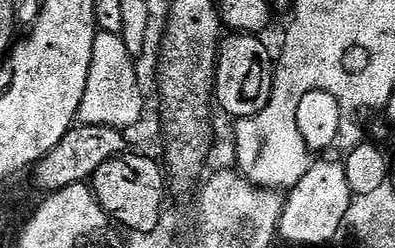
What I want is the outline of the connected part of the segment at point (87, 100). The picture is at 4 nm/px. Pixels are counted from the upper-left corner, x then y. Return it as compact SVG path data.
M102 29L96 32L90 54L89 77L77 116L81 125L104 125L124 131L141 119L146 111L146 99L138 86L134 60L125 47L122 34Z

